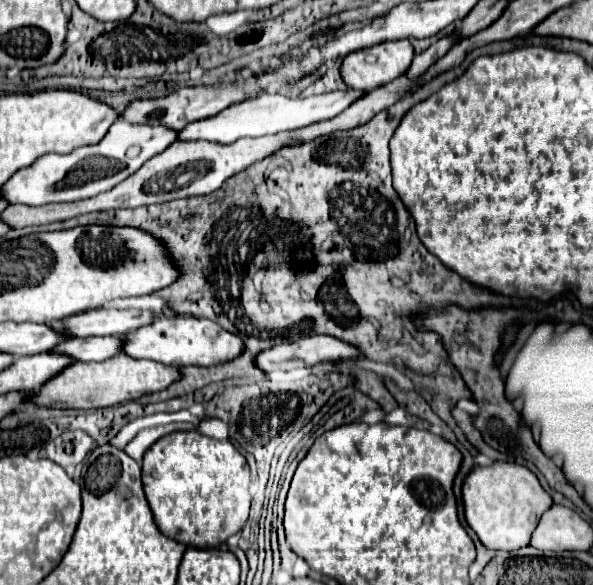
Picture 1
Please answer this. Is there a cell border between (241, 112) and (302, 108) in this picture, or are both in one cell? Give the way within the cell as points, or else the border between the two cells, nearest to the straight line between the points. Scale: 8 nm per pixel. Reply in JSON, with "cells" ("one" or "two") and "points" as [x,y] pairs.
{"cells":"one","points":[[272,117]]}

